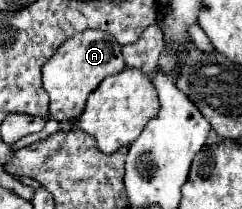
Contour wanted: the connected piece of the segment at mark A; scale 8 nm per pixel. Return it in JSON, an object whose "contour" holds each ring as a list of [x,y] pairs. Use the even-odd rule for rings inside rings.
{"contour":[[[82,31],[66,43],[60,45],[60,51],[42,67],[42,83],[50,97],[48,115],[56,121],[70,121],[80,115],[88,95],[102,83],[104,77],[116,75],[124,69],[124,59],[120,53],[122,45],[106,31]]]}

